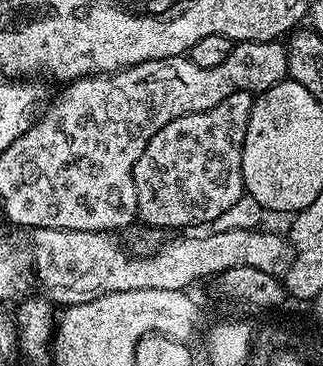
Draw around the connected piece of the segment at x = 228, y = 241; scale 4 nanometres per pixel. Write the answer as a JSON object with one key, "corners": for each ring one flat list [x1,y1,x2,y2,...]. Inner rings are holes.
{"corners":[[255,227,227,232,211,231,210,236,186,234,183,240,167,239,157,250,146,250,130,257,131,253,125,247,122,249,113,240,113,235,104,232,36,228,30,240,30,264,34,267,39,286,46,291,43,292,45,299,58,306,92,302,104,294,128,290,180,292,189,289,189,284,201,276,214,278,219,272,232,270,236,266,252,266,277,273,288,260,287,241,283,237,281,240,274,232,262,231]]}

